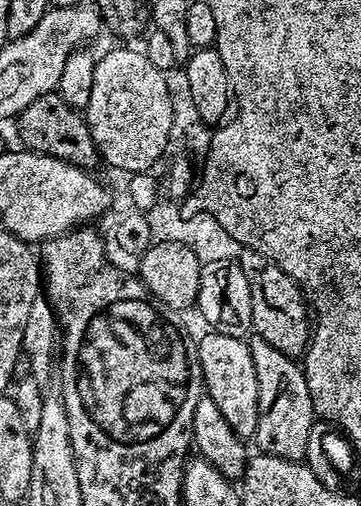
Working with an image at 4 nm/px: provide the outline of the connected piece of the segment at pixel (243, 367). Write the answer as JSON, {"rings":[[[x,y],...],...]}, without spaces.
{"rings":[[[209,331],[207,335],[198,344],[207,399],[216,403],[215,411],[241,441],[255,441],[260,430],[260,383],[251,347],[244,340],[230,338],[221,332]]]}

